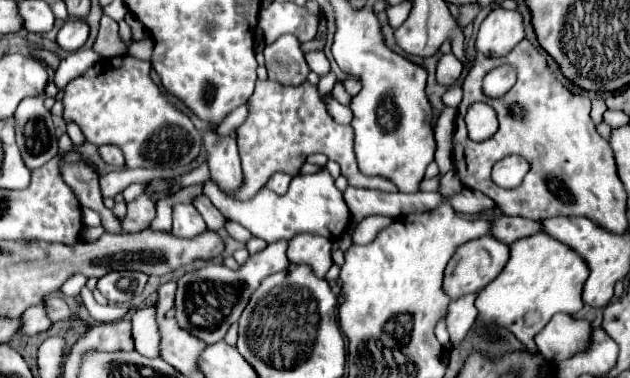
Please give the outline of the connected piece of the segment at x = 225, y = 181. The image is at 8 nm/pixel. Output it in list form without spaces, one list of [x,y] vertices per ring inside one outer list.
[[[215,131],[203,133],[205,151],[209,155],[209,171],[211,179],[219,185],[223,193],[237,193],[243,183],[241,159],[237,153],[237,145],[233,137],[219,137]]]

